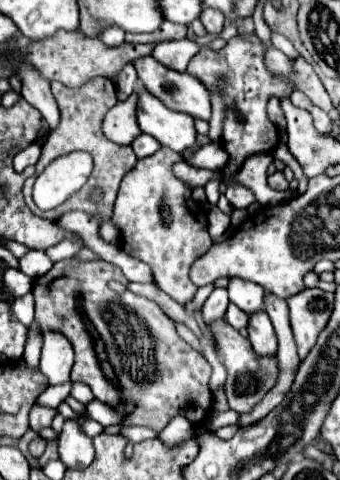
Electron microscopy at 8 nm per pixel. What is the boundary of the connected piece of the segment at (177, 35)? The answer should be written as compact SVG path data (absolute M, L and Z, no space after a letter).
M164 22L156 32L152 34L126 34L126 42L148 42L148 44L158 44L166 40L182 40L186 36L186 26Z

